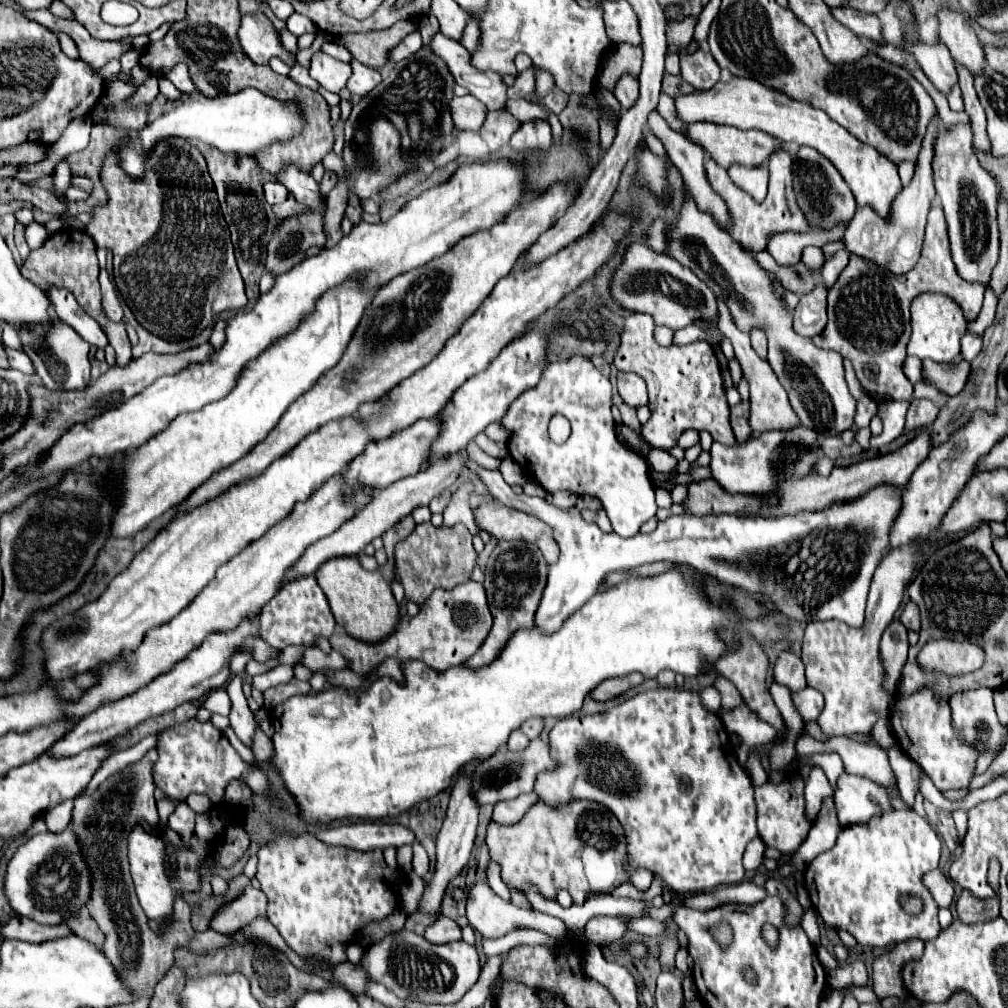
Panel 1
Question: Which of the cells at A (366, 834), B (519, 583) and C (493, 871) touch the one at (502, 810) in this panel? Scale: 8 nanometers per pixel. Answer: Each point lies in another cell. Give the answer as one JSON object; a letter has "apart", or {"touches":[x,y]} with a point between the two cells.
{"A":"apart","B":"apart","C":"apart"}

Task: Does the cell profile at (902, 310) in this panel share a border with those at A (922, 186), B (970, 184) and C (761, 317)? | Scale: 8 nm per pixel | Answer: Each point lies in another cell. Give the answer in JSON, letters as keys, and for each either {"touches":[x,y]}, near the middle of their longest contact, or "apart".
{"A":{"touches":[919,253]},"B":{"touches":[950,248]},"C":{"touches":[826,349]}}

